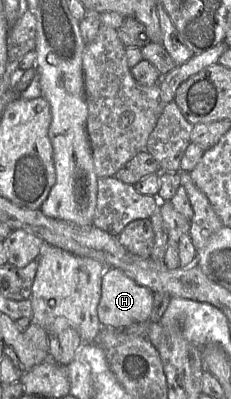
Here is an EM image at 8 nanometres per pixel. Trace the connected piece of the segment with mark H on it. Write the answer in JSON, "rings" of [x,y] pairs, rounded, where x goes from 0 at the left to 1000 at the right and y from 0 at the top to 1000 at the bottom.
{"rings":[[[455,672],[420,787],[446,820],[541,825],[645,805],[662,732],[506,672]]]}

